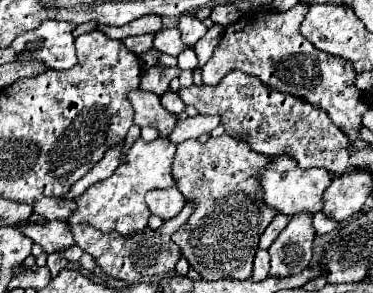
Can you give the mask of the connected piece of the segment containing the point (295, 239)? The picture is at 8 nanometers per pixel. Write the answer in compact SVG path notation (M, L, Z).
M299 212L293 214L289 226L281 230L277 240L271 244L271 276L297 274L311 264L313 256L313 214Z

